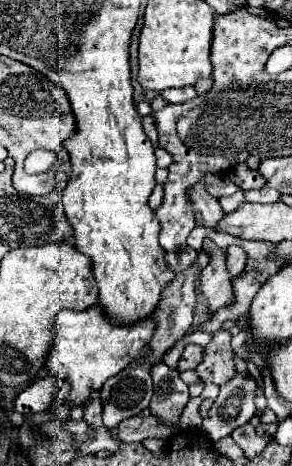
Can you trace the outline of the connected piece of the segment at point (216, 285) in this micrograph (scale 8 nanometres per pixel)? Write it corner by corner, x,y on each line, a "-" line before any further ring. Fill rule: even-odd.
210,238
204,240
204,248
210,250
210,264
200,274
200,292
206,298
208,312
232,304
232,282
226,270
226,254

